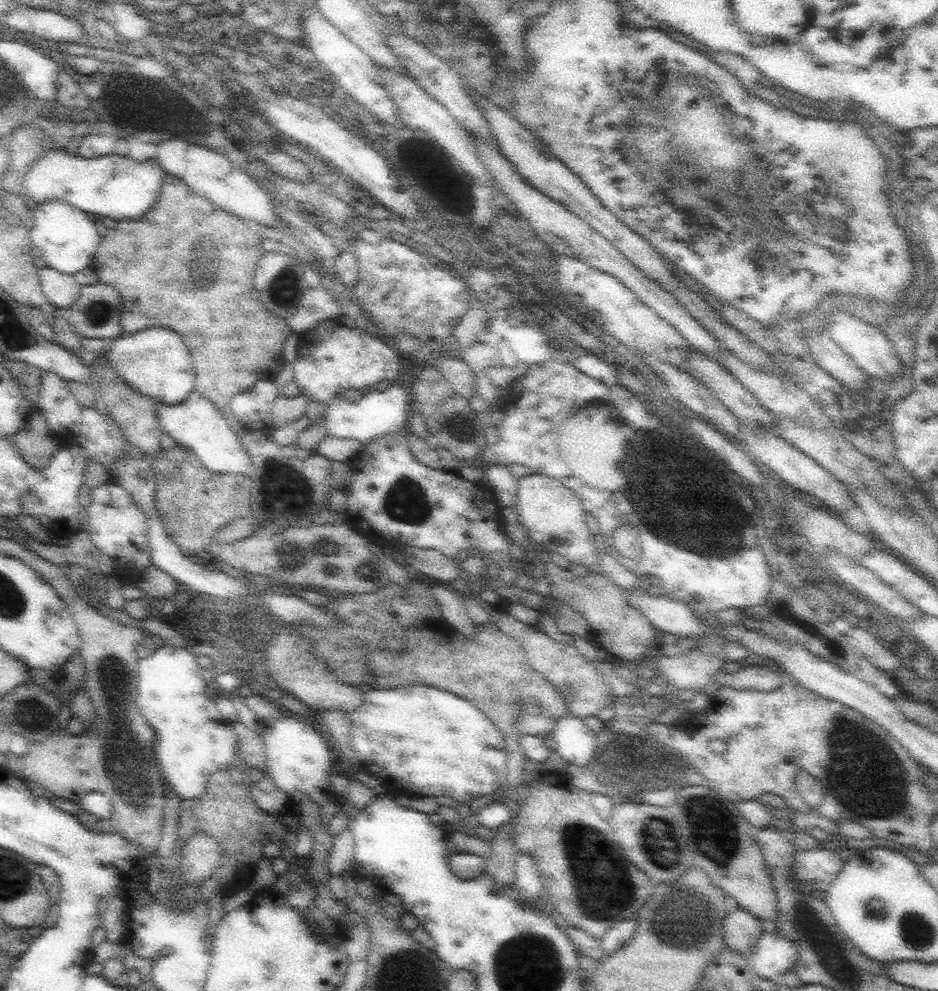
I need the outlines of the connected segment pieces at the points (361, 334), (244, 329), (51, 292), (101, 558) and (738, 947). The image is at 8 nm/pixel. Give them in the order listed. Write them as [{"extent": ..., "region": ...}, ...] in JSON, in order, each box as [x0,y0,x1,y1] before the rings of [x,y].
[{"extent":[293,322,405,404],"region":[[[321,322],[313,330],[301,334],[297,356],[293,362],[293,380],[297,382],[299,390],[309,396],[309,402],[323,402],[327,404],[337,394],[347,390],[361,390],[363,386],[373,386],[381,380],[393,380],[399,376],[399,368],[405,368],[403,354],[391,342],[377,338],[373,332],[345,326],[337,322]]]},{"extent":[91,174,291,436],"region":[[[167,174],[155,206],[139,220],[119,220],[113,230],[99,240],[91,268],[99,282],[111,284],[121,294],[121,334],[135,334],[151,326],[173,328],[187,344],[195,366],[195,390],[205,396],[223,414],[229,430],[241,436],[243,428],[229,410],[231,400],[249,390],[259,380],[275,380],[281,370],[283,346],[291,334],[285,318],[271,312],[255,290],[255,268],[265,250],[261,250],[261,234],[251,228],[251,222],[215,208],[211,200],[193,192],[183,180]]]},{"extent":[39,268,81,310],"region":[[[39,268],[39,282],[41,290],[47,296],[47,300],[55,308],[65,308],[69,310],[81,294],[81,284],[75,280],[73,274],[63,274],[55,268]]]},{"extent":[27,532,115,578],"region":[[[77,532],[71,538],[65,538],[65,542],[31,542],[27,546],[27,550],[35,552],[37,556],[41,556],[43,560],[65,568],[67,564],[77,564],[83,566],[91,572],[103,574],[105,578],[115,570],[113,560],[109,556],[105,556],[89,538],[89,532]]]},{"extent":[723,908,761,960],"region":[[[737,908],[733,914],[725,916],[723,920],[723,936],[725,946],[749,960],[753,956],[753,950],[761,938],[761,920],[757,920],[753,914]]]}]

